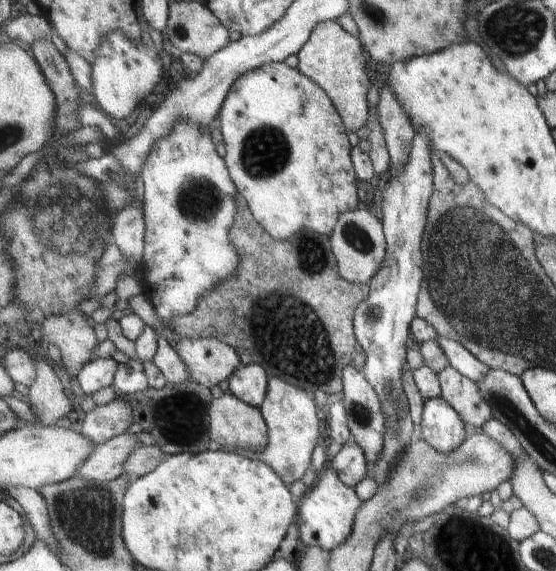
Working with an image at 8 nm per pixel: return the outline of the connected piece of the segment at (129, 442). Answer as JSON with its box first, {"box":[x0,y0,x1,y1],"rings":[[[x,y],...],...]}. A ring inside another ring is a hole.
{"box":[77,433,144,483],"rings":[[[125,433],[115,437],[91,453],[77,477],[84,476],[87,480],[100,483],[118,479],[127,472],[125,465],[130,456],[140,448],[144,448],[144,443],[140,441],[140,435],[137,433]]]}

